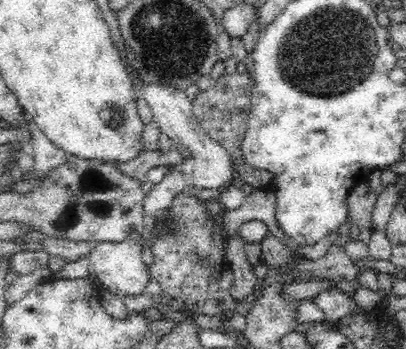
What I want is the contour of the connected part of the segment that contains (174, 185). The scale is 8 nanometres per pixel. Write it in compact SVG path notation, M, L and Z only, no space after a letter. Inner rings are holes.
M138 78L140 97L145 99L152 110L153 121L172 140L172 148L179 150L183 156L181 164L170 166L166 177L161 183L154 185L143 199L143 214L150 220L163 213L180 193L190 193L191 189L228 188L233 179L234 168L232 157L227 150L201 129L192 112L192 101L187 98L183 88L177 88L164 81L143 82Z

